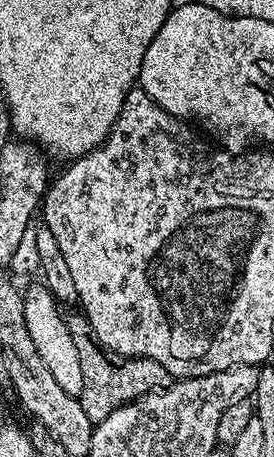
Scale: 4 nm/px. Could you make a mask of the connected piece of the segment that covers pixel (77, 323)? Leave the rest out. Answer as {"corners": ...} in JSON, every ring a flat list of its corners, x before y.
{"corners":[[83,313,68,314,66,321,70,330,70,337,74,340,74,348,78,348,78,360,82,363,82,392,78,395,86,416,90,416,92,423,105,420,115,409,130,404,153,391,169,387,174,379,158,360,149,358,121,358,113,356,96,341]]}

